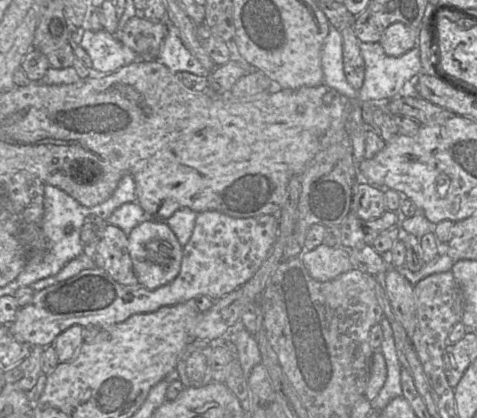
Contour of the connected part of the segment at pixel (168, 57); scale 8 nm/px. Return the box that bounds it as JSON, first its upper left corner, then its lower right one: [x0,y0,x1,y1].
[158,23,209,76]

